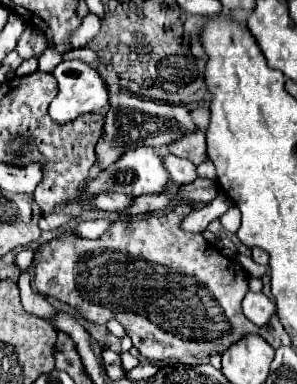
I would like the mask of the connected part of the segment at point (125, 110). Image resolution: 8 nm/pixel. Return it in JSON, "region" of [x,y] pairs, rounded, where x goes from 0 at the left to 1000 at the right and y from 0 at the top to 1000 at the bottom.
{"region":[[[370,240],[370,281],[350,323],[350,349],[323,375],[323,411],[337,443],[384,427],[424,391],[465,380],[512,380],[512,385],[559,385],[566,375],[593,370],[626,344],[646,344],[660,328],[640,313],[640,292],[620,276],[572,276],[552,266],[478,260],[431,240]]]}

